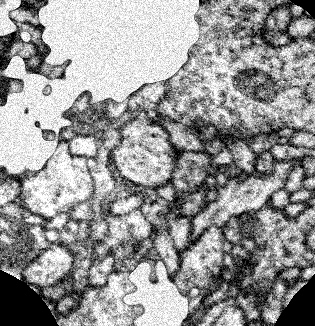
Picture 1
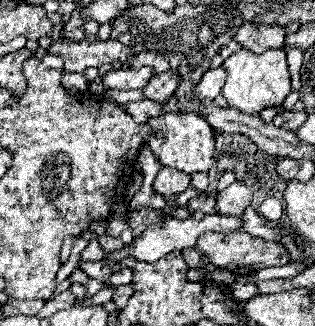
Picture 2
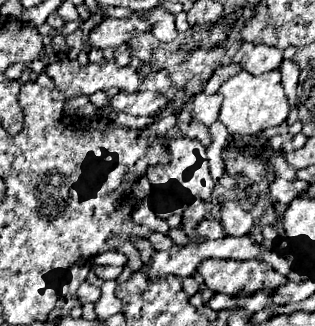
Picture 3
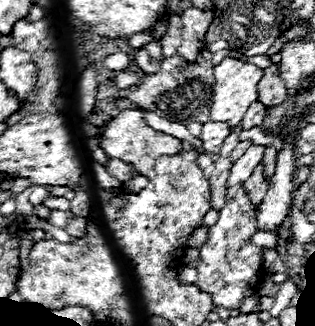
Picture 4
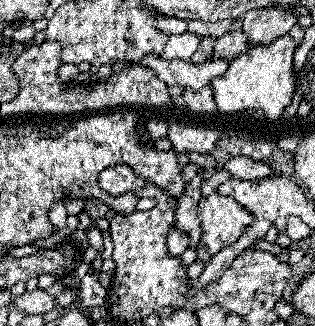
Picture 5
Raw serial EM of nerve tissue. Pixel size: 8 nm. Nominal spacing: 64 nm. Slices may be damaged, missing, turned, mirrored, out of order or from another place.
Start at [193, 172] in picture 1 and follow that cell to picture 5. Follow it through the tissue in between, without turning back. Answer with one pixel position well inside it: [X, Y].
[159, 129]

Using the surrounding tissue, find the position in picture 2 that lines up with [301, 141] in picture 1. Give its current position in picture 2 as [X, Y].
[70, 258]

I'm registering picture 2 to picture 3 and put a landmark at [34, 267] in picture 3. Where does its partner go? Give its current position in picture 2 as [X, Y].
[35, 240]

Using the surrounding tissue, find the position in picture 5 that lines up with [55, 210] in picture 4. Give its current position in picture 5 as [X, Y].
[87, 229]

